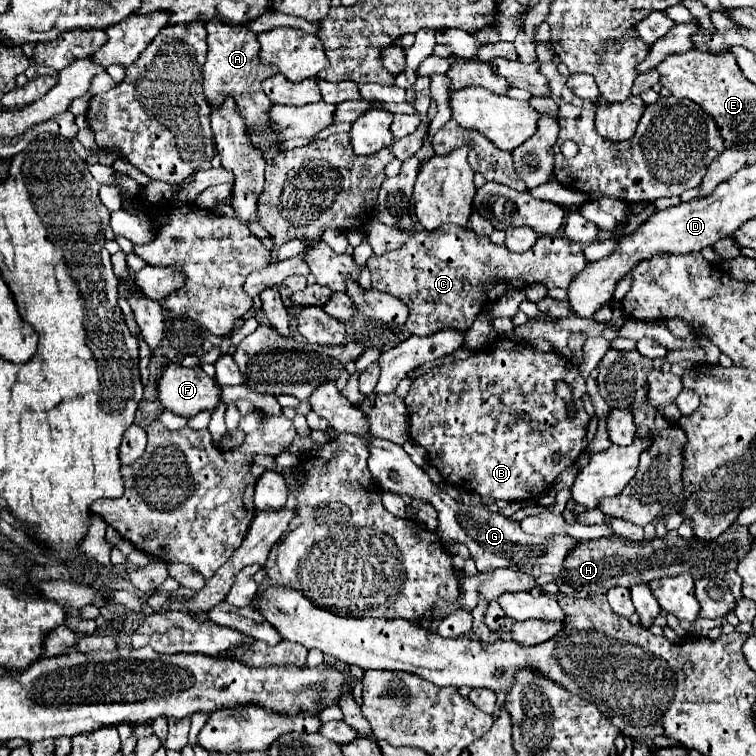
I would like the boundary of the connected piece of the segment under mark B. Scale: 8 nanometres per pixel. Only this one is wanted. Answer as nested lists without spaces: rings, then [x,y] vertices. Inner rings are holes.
[[[498,338],[488,350],[474,352],[464,360],[440,364],[412,380],[406,396],[406,406],[410,412],[410,438],[428,452],[428,462],[438,468],[444,482],[506,502],[526,498],[534,500],[556,480],[562,470],[572,466],[588,446],[588,414],[582,406],[584,392],[584,378],[568,358],[556,352],[540,352],[524,340]],[[556,380],[564,380],[572,386],[572,414],[568,412],[568,404],[554,392]],[[554,452],[562,454],[560,464],[552,462]]]

